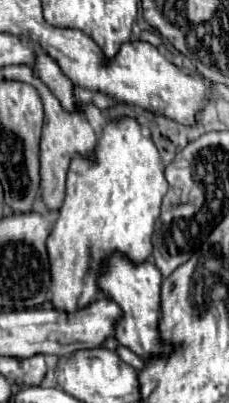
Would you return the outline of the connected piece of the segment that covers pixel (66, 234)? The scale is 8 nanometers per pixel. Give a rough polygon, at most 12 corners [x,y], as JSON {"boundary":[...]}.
{"boundary":[[133,117],[67,173],[47,239],[59,311],[99,295],[113,251],[151,255],[167,181]]}

